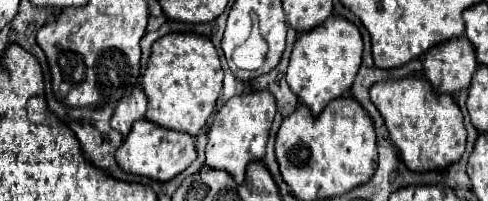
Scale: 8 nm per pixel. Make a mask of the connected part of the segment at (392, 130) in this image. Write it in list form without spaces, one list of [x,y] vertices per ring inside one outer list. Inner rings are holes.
[[[396,79],[376,83],[370,89],[372,103],[384,117],[390,139],[400,151],[402,161],[412,171],[436,171],[460,161],[466,147],[466,129],[462,113],[452,95],[438,95],[426,79]]]

